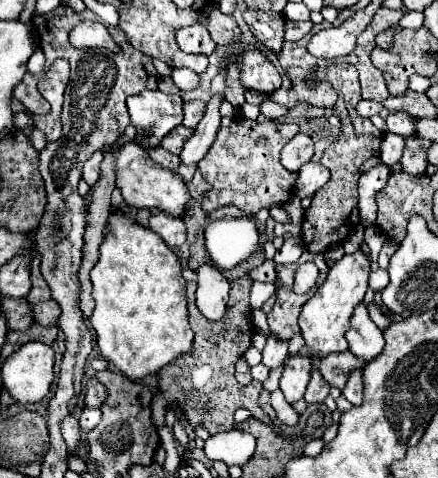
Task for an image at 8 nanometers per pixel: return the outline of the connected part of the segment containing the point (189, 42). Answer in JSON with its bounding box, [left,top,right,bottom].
[177,23,217,55]

